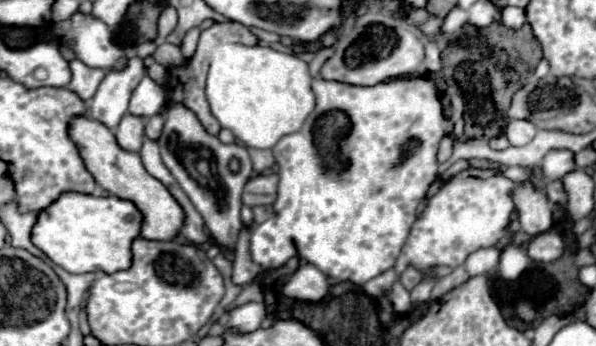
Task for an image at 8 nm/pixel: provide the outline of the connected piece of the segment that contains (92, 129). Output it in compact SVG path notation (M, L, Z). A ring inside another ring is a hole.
M73 116L69 124L69 138L75 142L85 168L91 172L95 182L103 186L109 194L129 200L137 206L137 210L143 214L143 224L141 224L141 236L147 240L169 240L175 238L181 222L183 222L183 210L175 202L175 198L169 194L169 190L151 174L141 164L141 158L137 152L127 152L117 146L117 140L113 132L107 126L101 126L101 122L87 118L87 116Z

